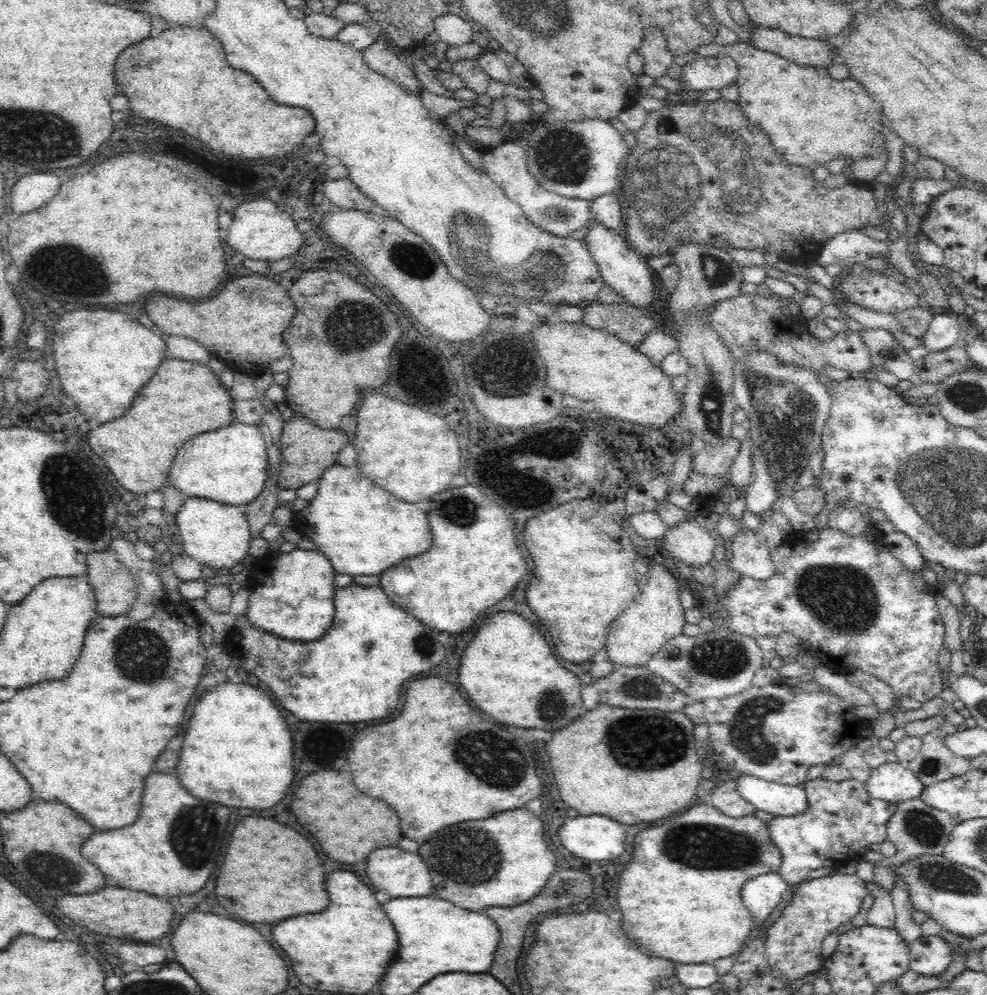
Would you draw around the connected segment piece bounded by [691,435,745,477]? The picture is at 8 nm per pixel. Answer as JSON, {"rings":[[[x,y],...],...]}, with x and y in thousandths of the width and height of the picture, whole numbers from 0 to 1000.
{"rings":[[[740,437],[733,445],[714,447],[701,459],[701,471],[709,476],[736,478],[755,441]]]}

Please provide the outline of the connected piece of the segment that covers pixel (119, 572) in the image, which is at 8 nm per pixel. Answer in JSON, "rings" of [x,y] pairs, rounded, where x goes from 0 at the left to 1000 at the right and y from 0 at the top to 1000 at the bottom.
{"rings":[[[109,554],[91,555],[87,561],[87,584],[97,602],[97,615],[128,618],[138,603],[138,586],[128,568]]]}

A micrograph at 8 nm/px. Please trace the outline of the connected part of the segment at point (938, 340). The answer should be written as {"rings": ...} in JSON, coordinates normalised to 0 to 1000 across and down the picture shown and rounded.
{"rings":[[[948,312],[938,336],[933,339],[934,347],[940,354],[953,354],[974,344],[972,334],[974,323],[959,312]]]}

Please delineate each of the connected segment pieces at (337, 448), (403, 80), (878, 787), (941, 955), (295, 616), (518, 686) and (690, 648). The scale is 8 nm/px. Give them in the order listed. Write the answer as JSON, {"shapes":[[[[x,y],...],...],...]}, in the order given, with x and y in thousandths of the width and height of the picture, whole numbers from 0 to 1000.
{"shapes":[[[[299,416],[289,419],[285,434],[285,463],[282,488],[299,492],[326,478],[330,470],[341,466],[342,455],[353,446],[351,435],[344,430],[328,431],[313,420]]],[[[380,40],[366,53],[370,64],[377,71],[388,74],[391,78],[402,82],[411,92],[425,95],[431,89],[428,81],[422,78],[418,70],[387,40]]],[[[898,766],[892,771],[883,773],[881,783],[875,788],[881,801],[896,804],[900,807],[912,807],[931,802],[936,794],[930,782],[918,772],[917,768],[912,766]]],[[[932,940],[921,950],[922,975],[934,981],[954,979],[965,967],[964,953],[951,940]]],[[[300,550],[296,555],[289,557],[281,554],[276,559],[261,560],[248,577],[249,587],[255,594],[249,612],[251,627],[290,643],[306,645],[322,643],[336,629],[338,623],[338,595],[341,591],[338,586],[339,578],[340,575],[336,572],[332,560],[318,553]]],[[[505,615],[486,629],[486,633],[472,649],[472,655],[468,659],[466,687],[492,718],[496,718],[503,726],[517,730],[567,734],[595,715],[588,699],[591,688],[586,679],[569,671],[559,653],[555,651],[551,639],[545,635],[545,631],[521,615]]],[[[722,631],[717,635],[709,635],[699,640],[688,637],[679,642],[667,655],[653,667],[656,672],[665,679],[670,679],[679,687],[700,702],[700,705],[714,705],[715,703],[733,703],[762,690],[765,675],[775,666],[773,654],[766,642],[748,637],[736,631]]]]}

